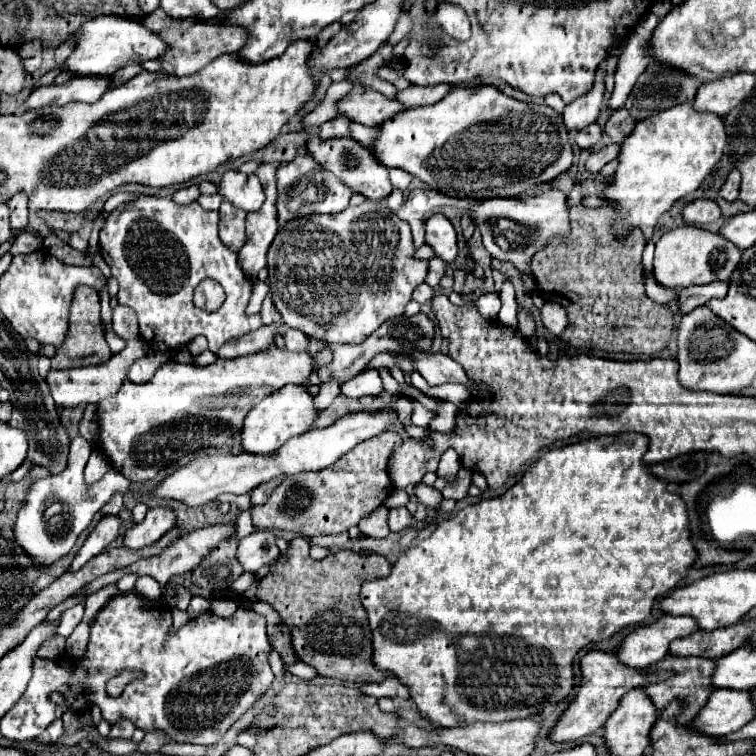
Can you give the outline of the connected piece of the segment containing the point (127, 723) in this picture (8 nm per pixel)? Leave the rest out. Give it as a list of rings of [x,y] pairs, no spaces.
[[[119,720],[111,726],[111,732],[109,732],[109,738],[131,738],[135,732],[135,724],[131,720]]]

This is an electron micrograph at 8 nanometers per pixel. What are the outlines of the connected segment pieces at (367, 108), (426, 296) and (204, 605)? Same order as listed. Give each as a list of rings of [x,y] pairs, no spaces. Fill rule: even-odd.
[[[351,90],[339,104],[339,112],[349,114],[353,122],[363,126],[381,126],[385,120],[393,118],[395,114],[407,110],[405,104],[397,100],[389,100],[375,90]]]
[[[421,284],[415,292],[413,292],[413,300],[417,300],[419,304],[425,304],[425,302],[431,302],[435,296],[435,290],[429,286],[429,284]]]
[[[193,596],[188,609],[187,613],[190,616],[190,618],[196,618],[203,612],[206,612],[210,609],[210,601],[206,598],[203,598],[201,596]]]

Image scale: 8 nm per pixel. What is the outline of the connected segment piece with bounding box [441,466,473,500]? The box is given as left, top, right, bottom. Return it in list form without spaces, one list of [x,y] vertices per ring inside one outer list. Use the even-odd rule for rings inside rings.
[[[459,468],[459,472],[457,472],[457,476],[455,476],[455,480],[451,480],[449,484],[447,484],[447,488],[445,488],[445,492],[441,492],[445,498],[453,498],[453,500],[461,500],[461,498],[465,498],[467,496],[467,492],[469,492],[469,486],[471,486],[473,482],[471,482],[471,470],[467,470],[467,468]]]

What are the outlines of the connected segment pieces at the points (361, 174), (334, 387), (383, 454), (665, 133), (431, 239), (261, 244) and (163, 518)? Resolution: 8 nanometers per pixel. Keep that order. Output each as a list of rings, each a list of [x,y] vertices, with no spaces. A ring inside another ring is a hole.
[[[307,132],[307,154],[325,170],[333,172],[343,184],[347,184],[353,192],[365,196],[367,200],[383,200],[385,196],[391,194],[393,186],[389,182],[389,168],[383,166],[375,154],[363,146],[361,142],[345,136],[345,138],[331,138],[331,140],[321,140],[315,132]]]
[[[331,378],[329,382],[321,382],[319,394],[317,394],[317,398],[315,398],[317,408],[319,408],[319,410],[325,410],[325,408],[335,400],[335,396],[337,396],[339,392],[341,392],[341,390],[339,390],[339,382],[337,382],[335,378]]]
[[[389,430],[377,438],[371,438],[369,442],[361,442],[361,446],[355,446],[353,450],[349,450],[349,454],[345,454],[345,458],[339,458],[325,470],[287,476],[273,490],[269,502],[251,508],[253,528],[279,528],[307,538],[347,532],[351,526],[357,526],[361,518],[383,506],[393,492],[393,482],[389,478],[389,458],[401,444],[403,438],[397,432]]]
[[[687,102],[639,120],[633,134],[621,144],[621,188],[611,182],[603,192],[617,210],[613,225],[617,238],[625,238],[633,226],[637,226],[651,240],[659,216],[669,210],[675,200],[697,190],[705,176],[719,164],[725,142],[727,128],[723,118],[699,112]]]
[[[433,214],[427,220],[425,244],[433,246],[437,256],[443,258],[445,262],[453,262],[457,258],[457,252],[459,252],[457,232],[455,232],[453,224],[449,222],[449,218],[445,218],[443,214]]]
[[[263,164],[257,176],[265,188],[265,202],[257,212],[247,214],[245,246],[237,252],[238,262],[244,274],[251,280],[258,279],[258,273],[267,265],[267,250],[279,230],[277,224],[277,190],[275,190],[275,166]]]
[[[155,506],[147,512],[145,520],[141,524],[135,524],[125,534],[125,546],[131,550],[149,546],[157,542],[165,532],[169,532],[175,526],[175,512],[171,508]]]

